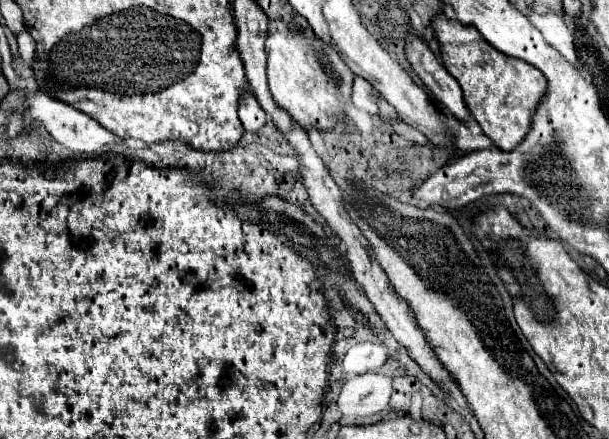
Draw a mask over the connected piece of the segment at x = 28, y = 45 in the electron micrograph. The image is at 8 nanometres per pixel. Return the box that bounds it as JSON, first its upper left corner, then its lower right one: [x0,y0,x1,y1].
[17,31,35,65]

